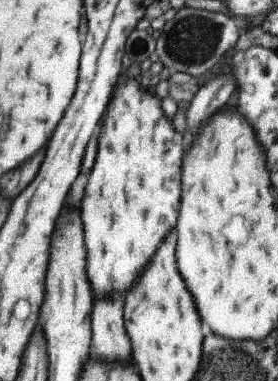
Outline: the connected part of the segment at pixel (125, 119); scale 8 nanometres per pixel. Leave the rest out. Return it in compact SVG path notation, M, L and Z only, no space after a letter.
M126 62L121 71L101 121L99 155L88 173L87 189L81 201L81 219L87 243L87 275L95 295L107 295L113 291L125 293L141 275L143 267L153 257L167 231L175 227L179 217L181 157L185 149L183 133L173 128L173 119L163 112L161 101L156 96L156 80L148 77L146 67L144 64Z

